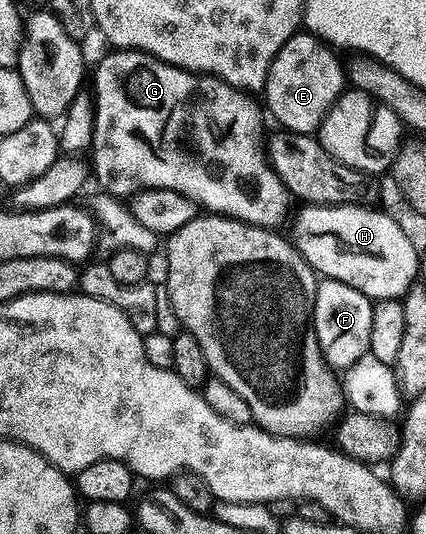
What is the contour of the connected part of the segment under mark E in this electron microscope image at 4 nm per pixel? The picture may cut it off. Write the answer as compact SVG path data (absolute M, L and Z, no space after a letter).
M310 32L294 34L290 40L280 48L277 56L271 61L271 67L267 73L267 106L271 109L273 117L279 121L278 125L284 130L292 130L295 134L314 135L319 125L325 120L329 108L339 98L345 89L345 66L339 63L339 58L328 43L321 38L316 38Z

